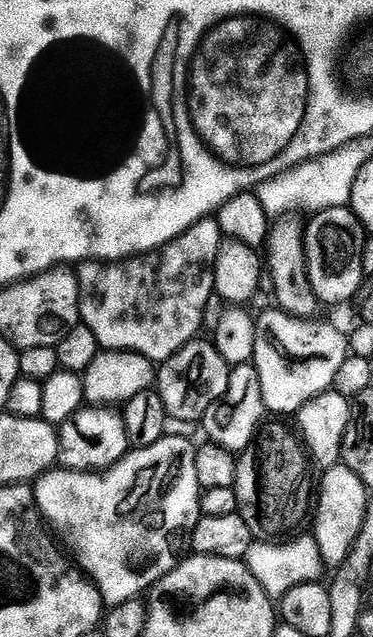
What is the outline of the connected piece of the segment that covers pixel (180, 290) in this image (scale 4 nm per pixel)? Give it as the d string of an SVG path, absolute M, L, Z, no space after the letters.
M206 217L198 221L191 229L187 229L177 239L171 240L160 248L156 253L150 254L144 260L141 271L136 267L133 261L113 261L108 265L89 265L84 268L85 279L83 275L83 290L81 292L81 323L87 329L91 329L91 333L95 333L95 341L99 341L99 345L107 351L130 351L136 355L147 357L155 365L166 363L171 357L175 357L175 353L179 353L179 349L183 349L188 343L193 342L202 334L201 327L206 322L205 310L208 303L215 297L215 288L217 285L217 277L219 268L217 258L223 246L223 234L218 220L213 217Z

